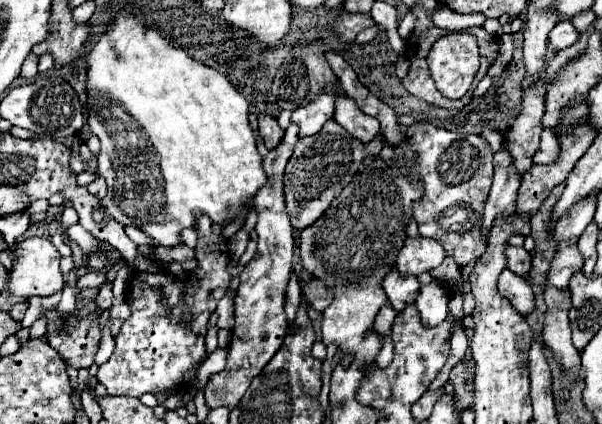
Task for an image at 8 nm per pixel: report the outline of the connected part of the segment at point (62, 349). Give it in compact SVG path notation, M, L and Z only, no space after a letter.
M81 289L81 297L83 297L83 309L79 313L73 313L71 317L61 317L57 313L57 309L51 309L45 313L49 327L47 327L47 343L61 355L61 359L69 365L73 365L75 369L81 367L89 367L93 363L93 357L99 349L99 339L101 339L101 329L99 329L99 313L95 307L95 297L97 297L97 289Z

